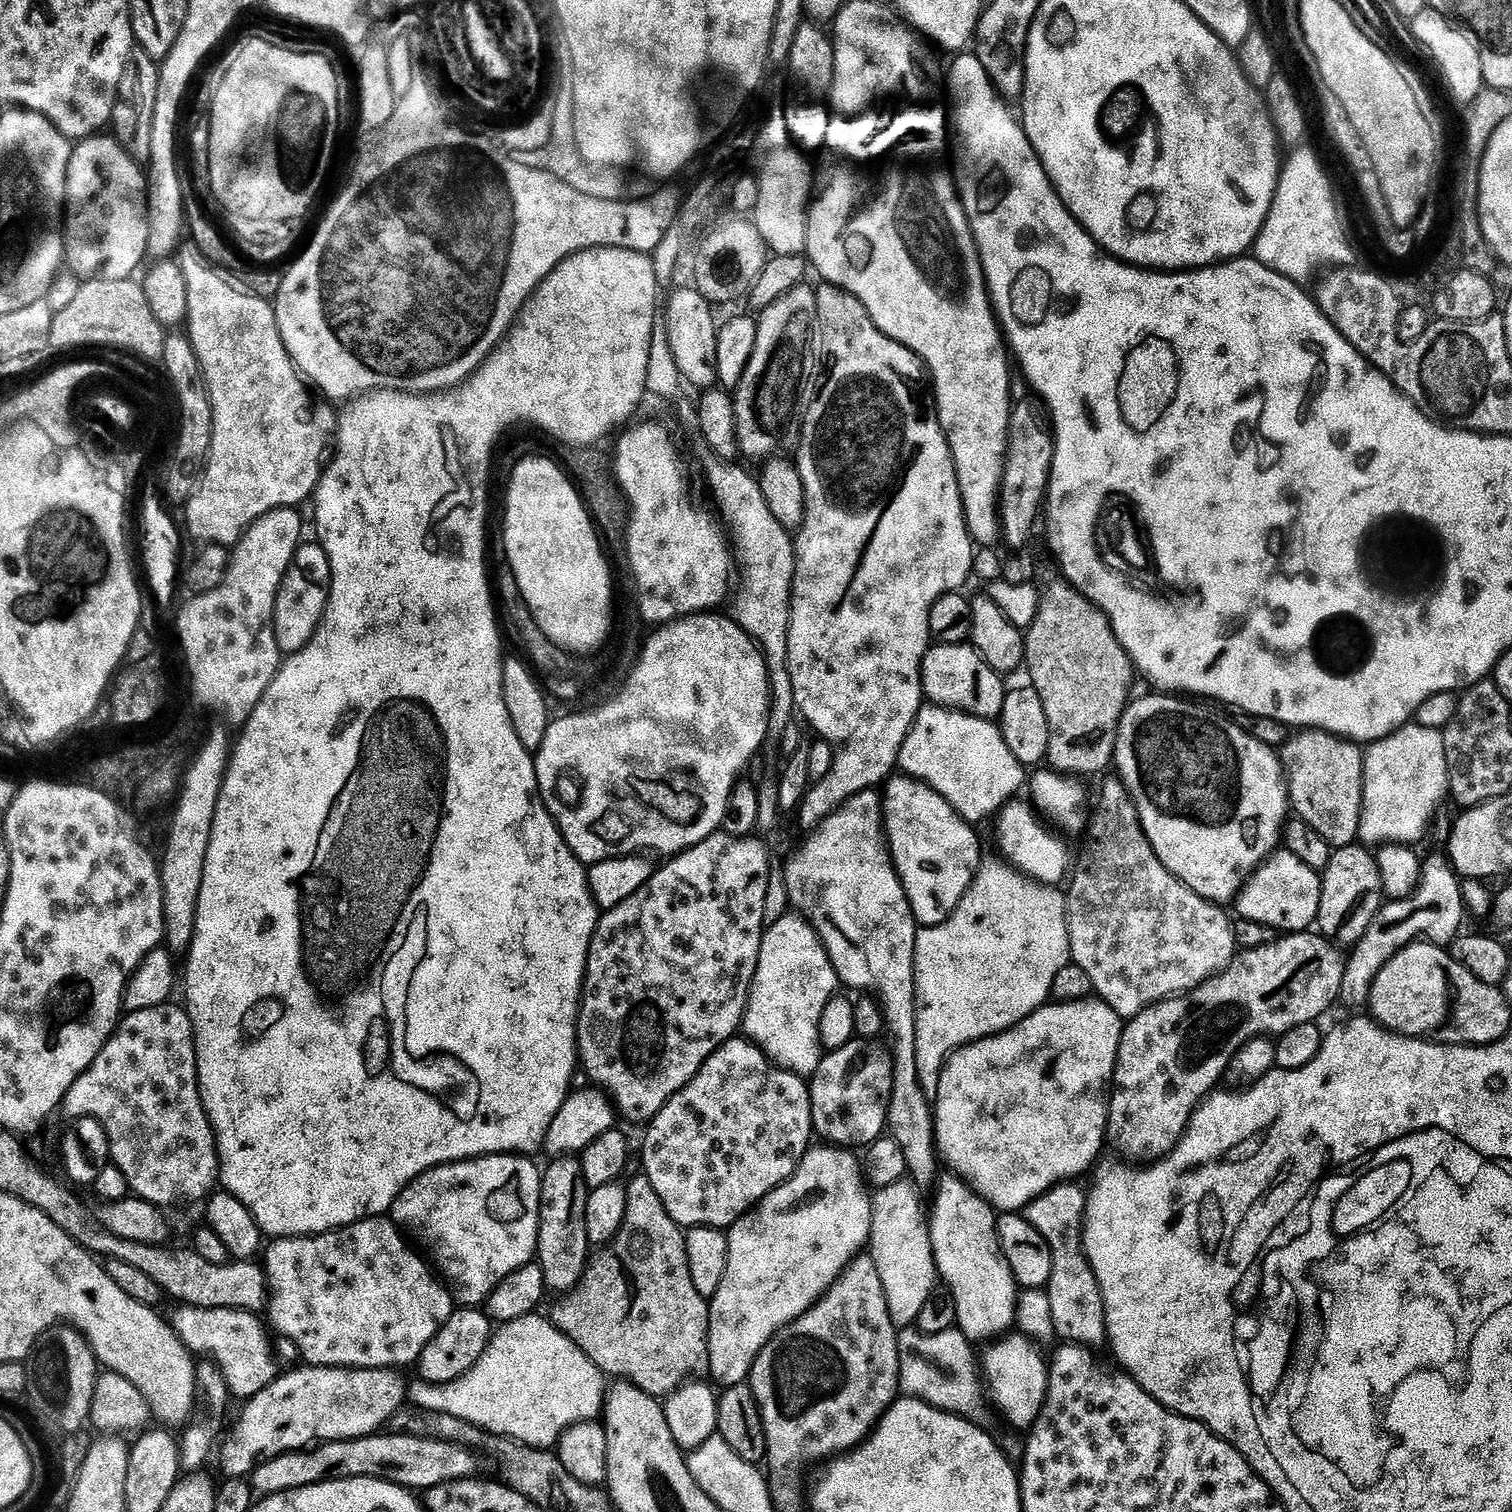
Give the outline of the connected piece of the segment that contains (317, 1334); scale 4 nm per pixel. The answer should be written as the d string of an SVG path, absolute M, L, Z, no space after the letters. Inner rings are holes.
M369 1218L347 1224L345 1228L336 1228L332 1232L323 1232L317 1236L287 1236L273 1239L269 1243L272 1245L268 1248L266 1271L269 1281L274 1285L276 1328L281 1332L279 1335L283 1339L291 1340L296 1345L297 1353L302 1357L302 1360L304 1356L303 1363L305 1365L314 1368L389 1368L391 1370L404 1370L407 1364L415 1365L419 1361L422 1350L426 1350L426 1346L440 1333L440 1329L452 1317L454 1296L449 1285L434 1271L433 1265L423 1255L420 1257L408 1245L407 1239L409 1240L409 1237L405 1235L395 1220L391 1218Z

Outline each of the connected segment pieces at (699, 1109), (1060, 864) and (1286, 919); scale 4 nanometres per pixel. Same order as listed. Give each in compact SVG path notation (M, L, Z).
M740 1039L729 1040L647 1129L643 1175L658 1190L670 1218L685 1230L731 1229L798 1171L814 1140L809 1081L799 1072L781 1068L751 1039Z
M1020 799L1009 800L998 813L1000 825L996 828L996 836L1000 839L1000 852L1005 856L1001 857L1017 872L1031 876L1033 880L1049 886L1063 885L1063 880L1067 881L1073 871L1074 856L1072 860L1067 846L1036 817L1037 809L1027 799Z
M1277 850L1248 878L1234 907L1250 924L1262 924L1266 928L1284 934L1295 934L1311 929L1317 923L1322 902L1322 876L1293 852Z

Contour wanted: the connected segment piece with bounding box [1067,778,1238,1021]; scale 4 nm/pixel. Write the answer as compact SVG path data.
M1119 778L1106 781L1100 792L1096 813L1088 824L1084 857L1081 860L1079 857L1071 884L1072 896L1070 892L1067 901L1072 959L1086 970L1086 974L1090 974L1092 985L1104 1003L1125 1021L1142 1014L1153 1004L1179 998L1216 980L1221 973L1232 968L1237 959L1238 932L1232 929L1231 918L1221 905L1202 898L1195 890L1187 888L1174 873L1166 870L1146 838L1128 788Z

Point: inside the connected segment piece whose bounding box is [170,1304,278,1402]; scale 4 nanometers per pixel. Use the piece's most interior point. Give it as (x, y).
(225, 1336)

